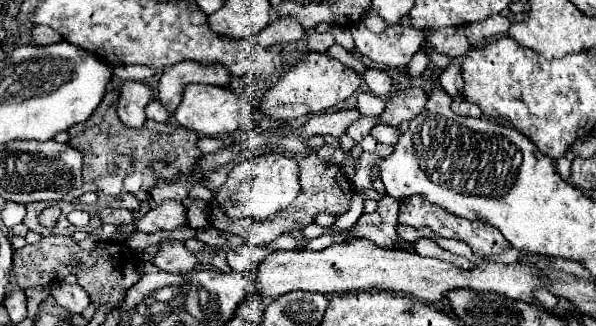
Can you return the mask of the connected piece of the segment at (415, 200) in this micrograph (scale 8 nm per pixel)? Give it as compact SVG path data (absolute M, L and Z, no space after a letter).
M414 195L414 197L408 197L408 199L400 201L398 223L402 223L402 225L412 225L412 227L430 227L438 237L460 239L460 241L464 241L464 243L472 249L472 253L478 255L478 257L498 255L498 253L510 249L510 243L504 239L504 235L502 235L496 227L486 225L486 223L480 223L480 221L468 221L468 219L456 217L456 215L448 213L446 209L436 207L434 203L426 201L422 195Z

